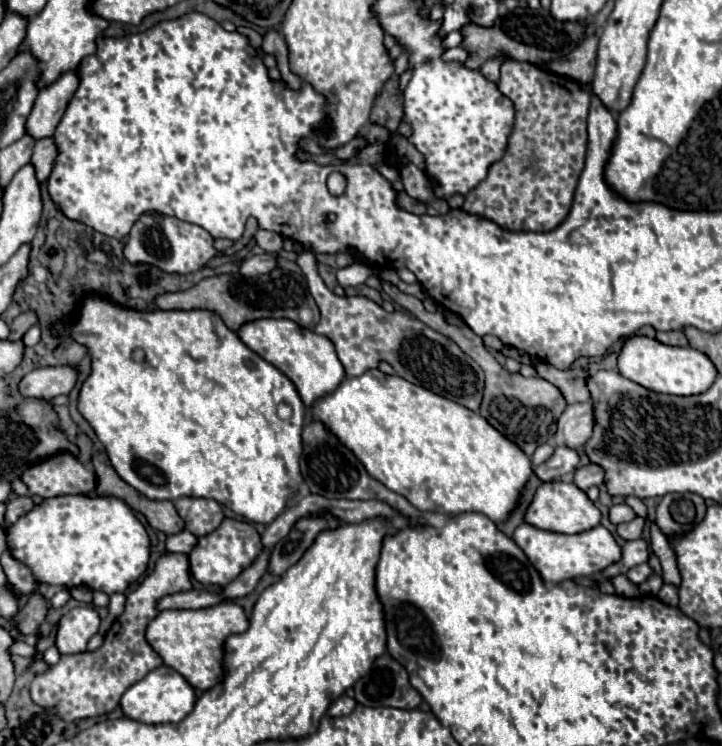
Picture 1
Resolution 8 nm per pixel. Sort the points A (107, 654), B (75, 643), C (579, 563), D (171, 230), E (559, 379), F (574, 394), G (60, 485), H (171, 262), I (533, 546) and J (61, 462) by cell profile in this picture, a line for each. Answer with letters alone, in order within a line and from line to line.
A
B
C I
D H
E F
G J

